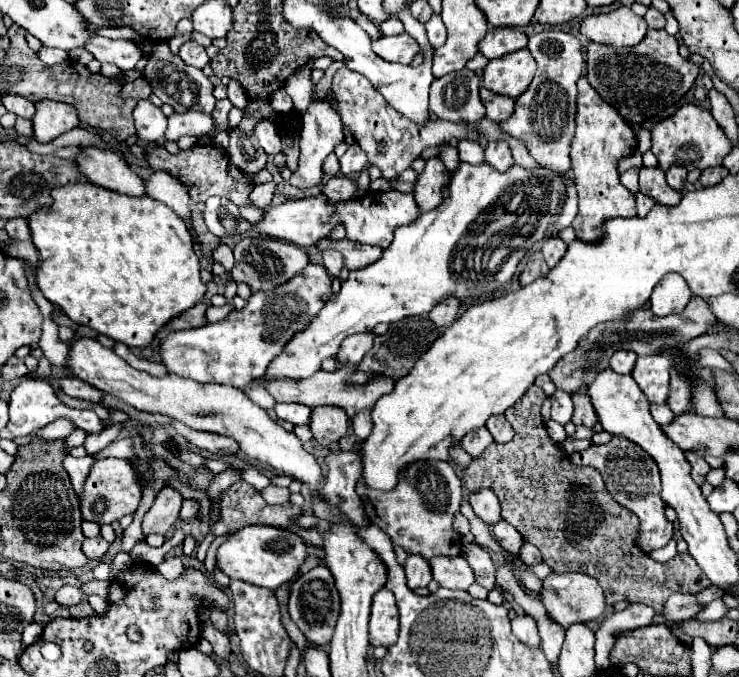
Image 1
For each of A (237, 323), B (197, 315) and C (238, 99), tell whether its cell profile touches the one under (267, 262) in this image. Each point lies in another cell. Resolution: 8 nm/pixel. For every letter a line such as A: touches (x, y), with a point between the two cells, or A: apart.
A: touches (283, 283)
B: apart
C: apart

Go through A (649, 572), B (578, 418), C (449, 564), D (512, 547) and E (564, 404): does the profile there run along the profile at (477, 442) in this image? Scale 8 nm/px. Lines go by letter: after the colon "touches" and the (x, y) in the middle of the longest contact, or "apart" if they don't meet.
A: touches (483, 451)
B: apart
C: apart
D: apart
E: apart

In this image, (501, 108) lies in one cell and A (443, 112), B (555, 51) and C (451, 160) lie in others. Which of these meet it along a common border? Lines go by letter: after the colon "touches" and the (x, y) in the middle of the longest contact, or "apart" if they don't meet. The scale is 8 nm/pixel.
A: touches (481, 101)
B: touches (511, 113)
C: apart

